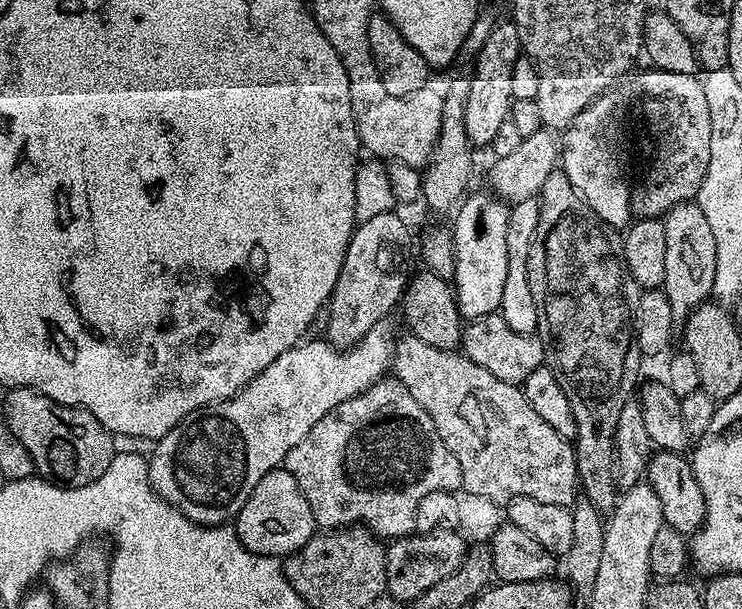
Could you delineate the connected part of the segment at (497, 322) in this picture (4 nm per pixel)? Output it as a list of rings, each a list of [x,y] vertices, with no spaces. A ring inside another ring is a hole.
[[[499,311],[467,321],[460,334],[460,348],[470,362],[482,366],[482,370],[490,370],[494,378],[502,378],[502,382],[517,386],[522,386],[526,378],[530,378],[530,374],[534,374],[534,370],[545,363],[544,347],[539,335],[518,334],[518,330],[511,329]]]

